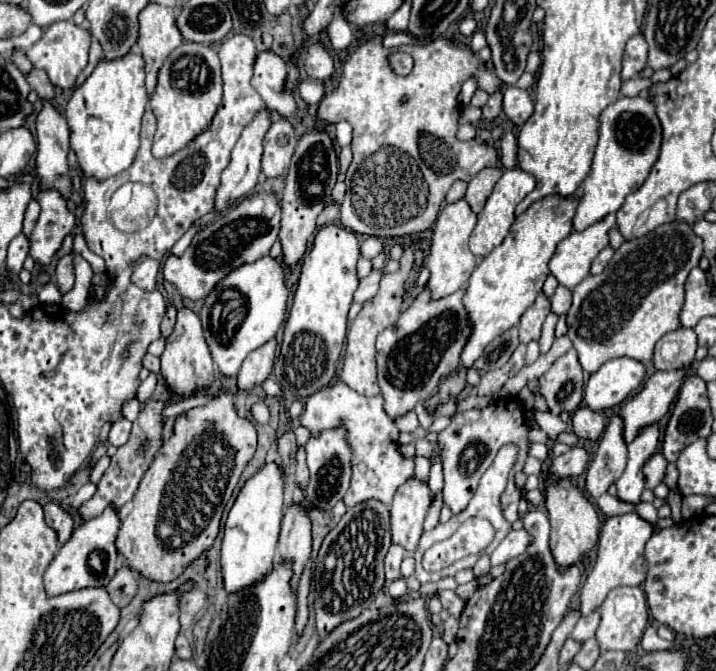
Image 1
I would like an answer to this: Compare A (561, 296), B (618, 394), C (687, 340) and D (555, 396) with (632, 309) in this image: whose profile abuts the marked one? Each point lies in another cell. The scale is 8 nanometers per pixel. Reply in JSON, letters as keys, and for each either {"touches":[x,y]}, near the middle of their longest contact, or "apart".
{"A":{"touches":[571,303]},"B":{"touches":[618,357]},"C":{"touches":[658,340]},"D":{"touches":[578,360]}}

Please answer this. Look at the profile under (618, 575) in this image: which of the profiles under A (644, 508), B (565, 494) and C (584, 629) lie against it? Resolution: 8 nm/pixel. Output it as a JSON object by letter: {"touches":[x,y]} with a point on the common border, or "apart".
{"A":{"touches":[642,518]},"B":{"touches":[599,536]},"C":{"touches":[590,612]}}

